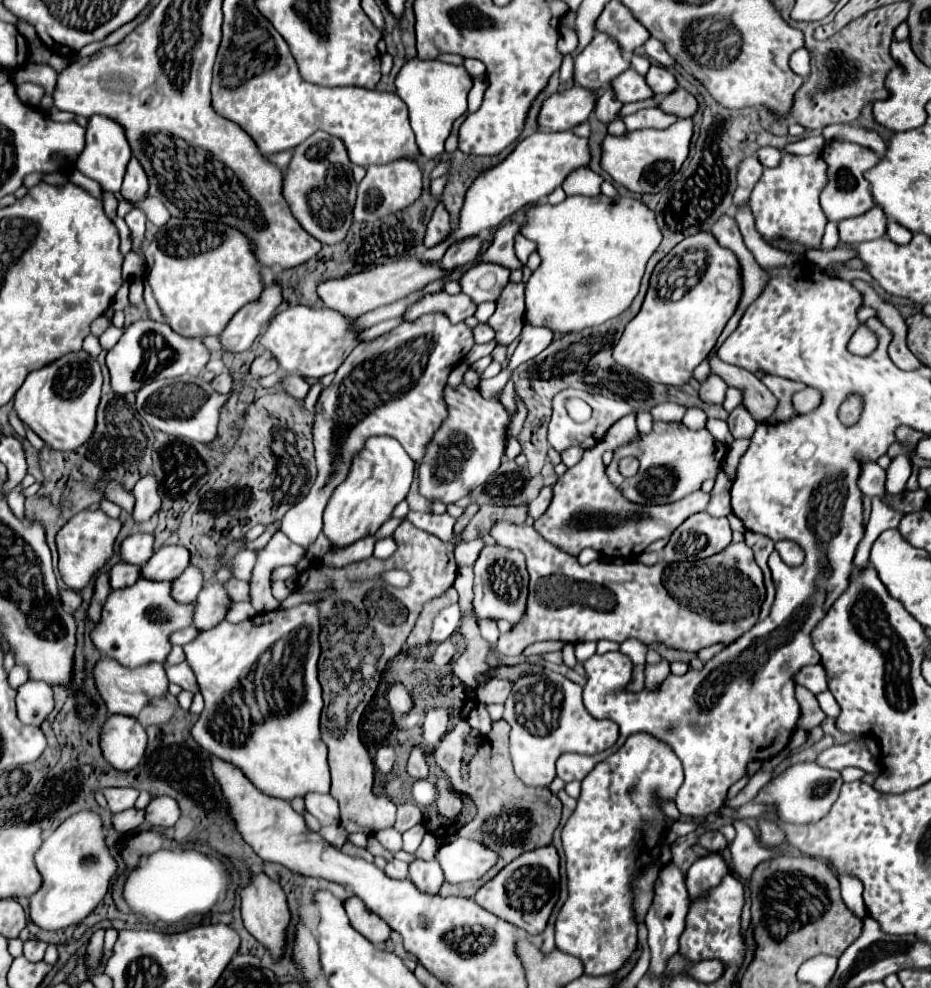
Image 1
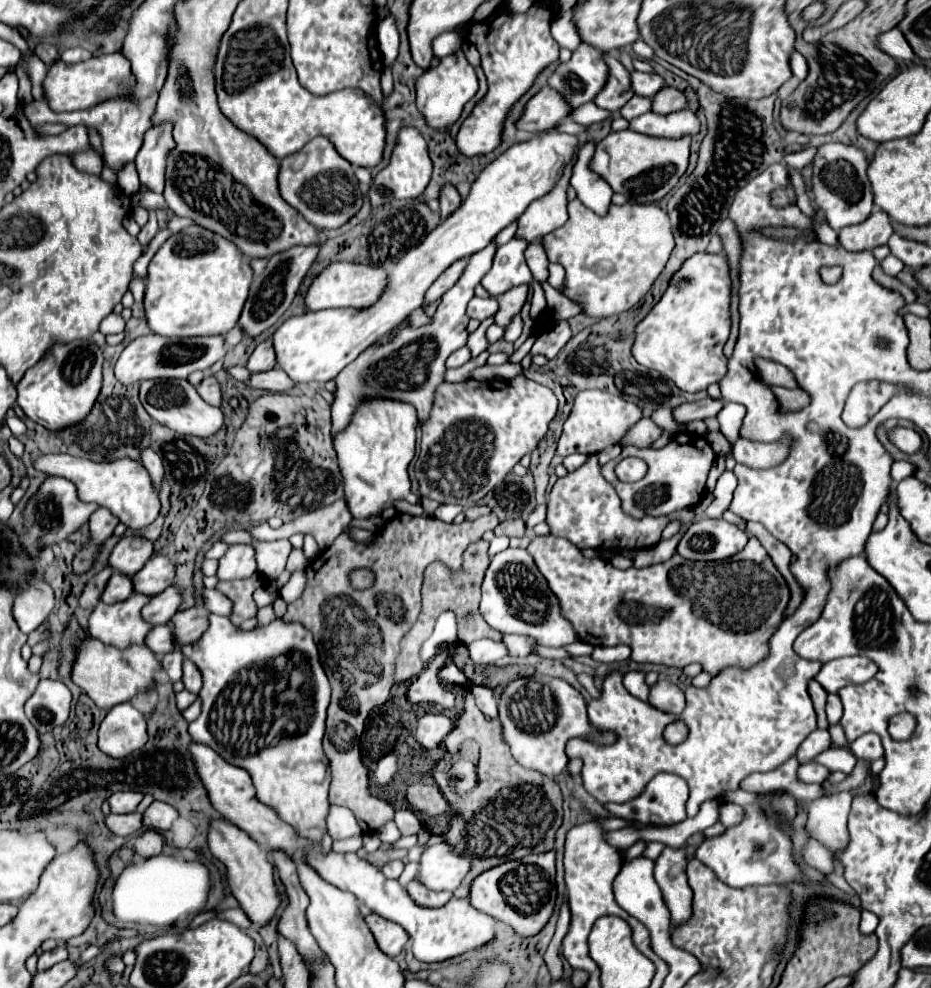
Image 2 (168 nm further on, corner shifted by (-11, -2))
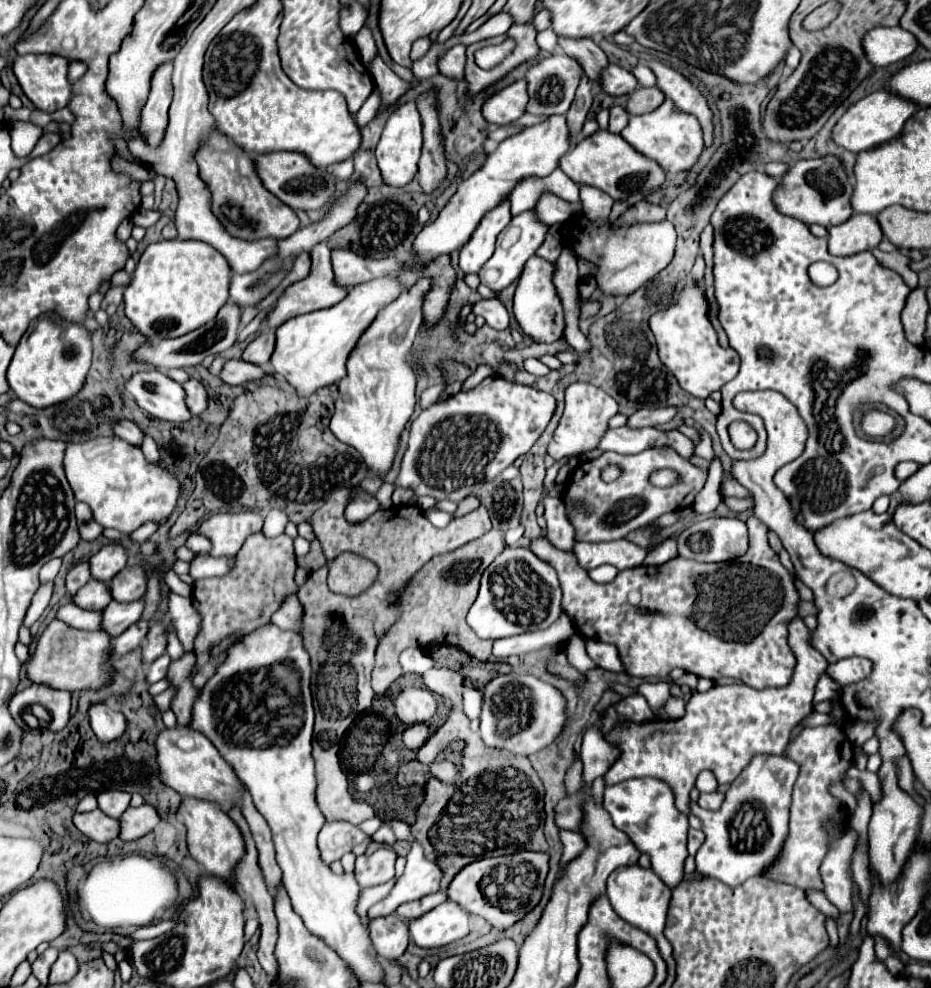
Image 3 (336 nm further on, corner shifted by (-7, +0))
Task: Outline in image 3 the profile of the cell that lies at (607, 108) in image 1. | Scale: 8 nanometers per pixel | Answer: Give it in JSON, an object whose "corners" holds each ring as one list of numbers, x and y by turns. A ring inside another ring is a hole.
{"corners":[[562,37,560,47,564,53,578,59,586,77,594,83,596,89,600,89,602,71,608,67,606,53,592,39,566,39,566,37]]}

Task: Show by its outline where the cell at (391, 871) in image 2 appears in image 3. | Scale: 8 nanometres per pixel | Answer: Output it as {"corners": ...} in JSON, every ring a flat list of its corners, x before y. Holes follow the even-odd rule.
{"corners":[[378,849,372,855,360,855,356,857,354,877,360,887,380,885,394,877,394,861,396,853,392,849]]}

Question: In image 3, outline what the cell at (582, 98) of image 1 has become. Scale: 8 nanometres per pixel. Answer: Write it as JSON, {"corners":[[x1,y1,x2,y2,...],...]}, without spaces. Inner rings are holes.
{"corners":[[520,79,510,87,494,93,484,103,482,113,494,125,510,125,526,113,526,105,528,105,528,83]]}

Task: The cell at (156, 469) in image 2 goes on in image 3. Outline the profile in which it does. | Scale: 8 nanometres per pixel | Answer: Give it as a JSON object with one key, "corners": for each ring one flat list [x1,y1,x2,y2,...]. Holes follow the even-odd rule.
{"corners":[[120,421,116,427,114,427,114,433,120,437,120,439,124,439,126,443,130,443,130,445,134,445,134,447,142,447,142,439,144,439,144,433,142,433,142,429,138,429,138,425,136,423,132,423,132,421]]}

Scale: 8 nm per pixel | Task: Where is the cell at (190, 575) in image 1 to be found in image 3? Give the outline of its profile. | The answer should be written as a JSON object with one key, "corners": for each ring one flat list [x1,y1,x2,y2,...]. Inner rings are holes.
{"corners":[[138,599,134,603,118,603,112,601,102,613,102,629,108,631,110,635,120,635,124,633,130,625,134,625,136,621,140,621,142,611,146,607,144,599]]}

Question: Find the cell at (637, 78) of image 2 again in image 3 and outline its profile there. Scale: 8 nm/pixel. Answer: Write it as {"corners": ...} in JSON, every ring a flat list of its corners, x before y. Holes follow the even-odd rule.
{"corners":[[608,65,606,73,602,73,602,91,610,93,610,95,630,95,638,89,638,79,618,67,618,65]]}

